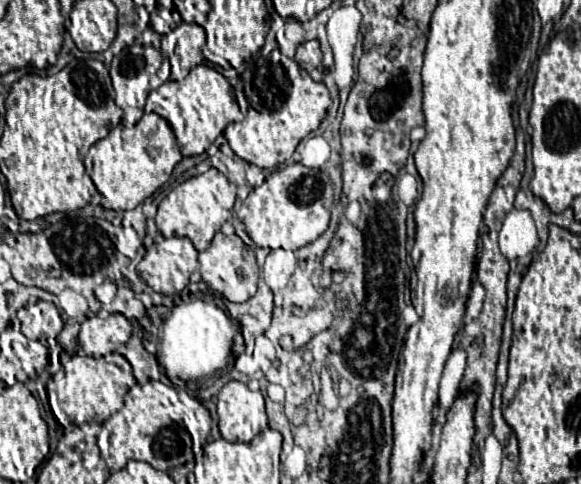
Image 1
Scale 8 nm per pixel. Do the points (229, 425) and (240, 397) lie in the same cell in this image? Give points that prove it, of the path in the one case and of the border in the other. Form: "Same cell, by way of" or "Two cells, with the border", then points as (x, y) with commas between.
Same cell, by way of (237, 412)

